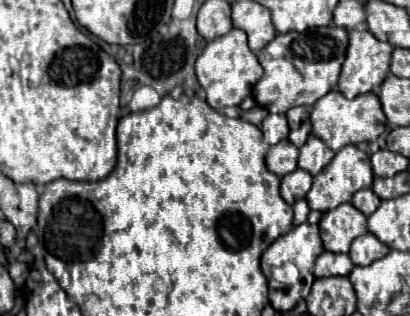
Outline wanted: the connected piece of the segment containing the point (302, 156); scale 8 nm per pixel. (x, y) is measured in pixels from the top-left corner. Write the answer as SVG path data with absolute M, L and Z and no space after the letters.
M311 134L305 142L305 146L299 150L299 168L307 170L309 174L319 174L331 160L335 152L315 134Z

